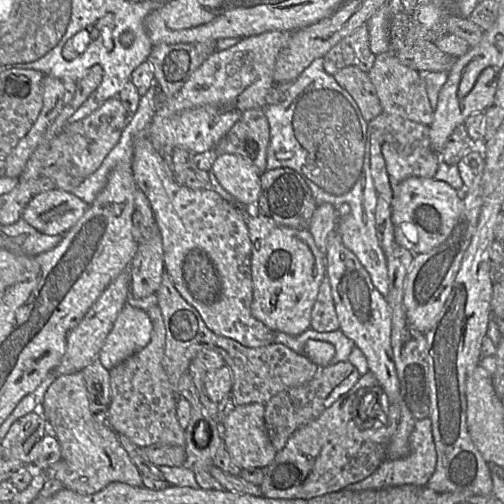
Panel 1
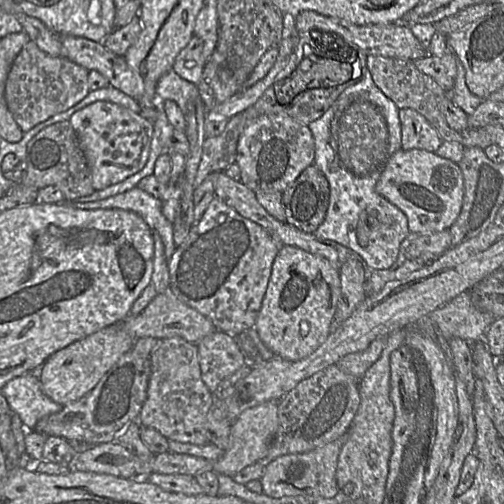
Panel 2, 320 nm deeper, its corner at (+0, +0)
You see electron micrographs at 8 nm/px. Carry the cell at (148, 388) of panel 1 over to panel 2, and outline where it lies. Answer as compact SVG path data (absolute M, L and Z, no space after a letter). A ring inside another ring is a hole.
M181 337L159 339L149 355L151 373L147 390L147 399L141 409L138 422L141 426L150 427L168 440L195 445L209 443L207 415L213 403L213 395L201 377L198 343L191 343Z

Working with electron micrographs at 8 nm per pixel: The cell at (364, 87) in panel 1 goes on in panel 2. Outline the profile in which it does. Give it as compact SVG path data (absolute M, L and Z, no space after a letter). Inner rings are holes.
M368 55L367 68L375 85L390 98L399 109L412 108L422 114L436 129L443 141L459 142L464 147L481 147L482 149L493 143L491 135L482 128L466 129L458 132L450 128L443 113L442 101L446 92L432 77L418 70L413 60L390 58L380 55Z

